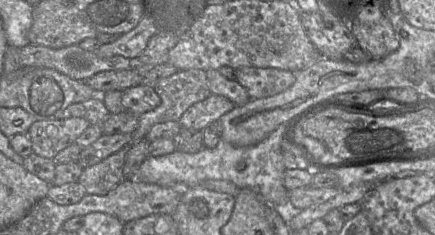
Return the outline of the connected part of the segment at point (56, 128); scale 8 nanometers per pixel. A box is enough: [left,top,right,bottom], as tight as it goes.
[28,117,90,159]

